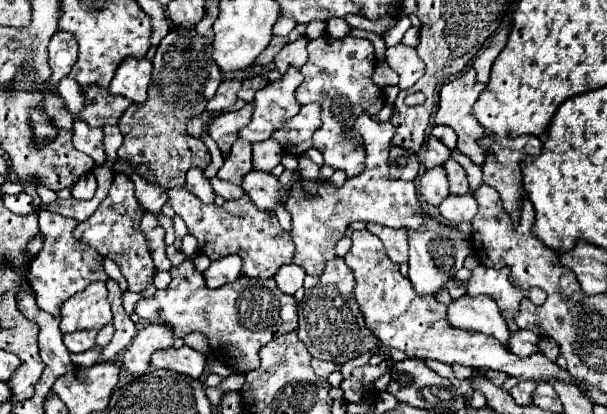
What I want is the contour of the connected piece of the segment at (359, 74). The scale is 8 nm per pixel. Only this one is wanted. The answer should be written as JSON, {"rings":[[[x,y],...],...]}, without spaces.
{"rings":[[[324,35],[320,39],[308,41],[308,53],[310,53],[310,57],[302,65],[302,69],[300,69],[306,79],[296,89],[296,99],[298,101],[318,101],[322,105],[322,127],[312,137],[314,147],[322,153],[324,165],[328,165],[332,169],[344,171],[346,177],[356,177],[356,175],[360,175],[364,171],[364,145],[362,145],[362,137],[360,135],[350,137],[350,135],[344,135],[344,133],[354,127],[354,121],[362,113],[368,113],[376,121],[378,119],[378,111],[384,107],[382,89],[372,81],[372,73],[374,73],[374,65],[376,65],[372,41],[370,39],[358,39],[358,37],[332,39],[330,35]]]}

